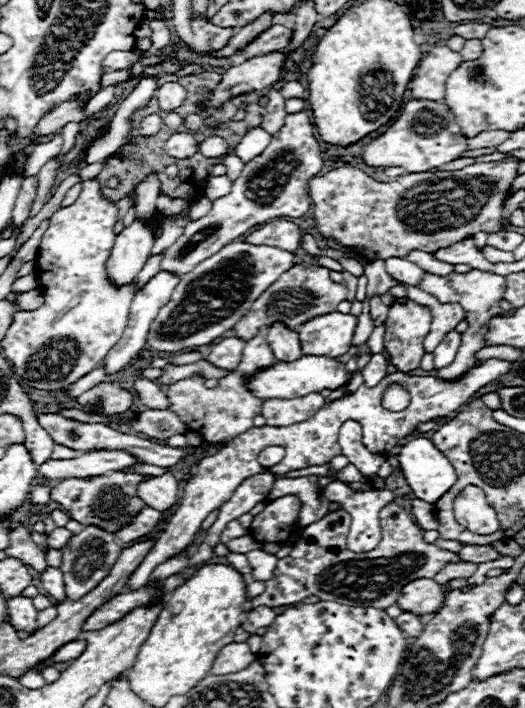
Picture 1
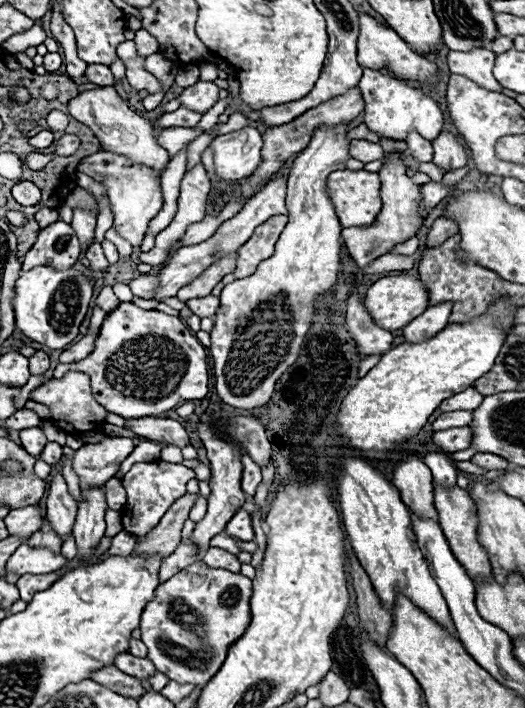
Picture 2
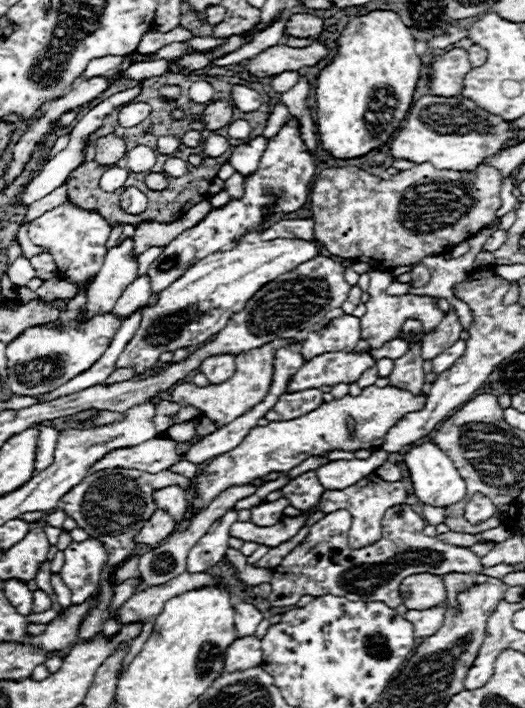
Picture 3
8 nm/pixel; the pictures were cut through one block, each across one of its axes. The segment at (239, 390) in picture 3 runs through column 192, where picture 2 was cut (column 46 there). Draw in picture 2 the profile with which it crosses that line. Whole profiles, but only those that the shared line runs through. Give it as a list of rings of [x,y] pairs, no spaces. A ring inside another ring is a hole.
[[[66,372],[62,378],[52,378],[48,384],[32,390],[30,400],[46,404],[50,408],[52,422],[66,434],[90,432],[100,424],[104,424],[104,418],[106,418],[106,410],[94,400],[90,392],[90,378],[82,372]]]

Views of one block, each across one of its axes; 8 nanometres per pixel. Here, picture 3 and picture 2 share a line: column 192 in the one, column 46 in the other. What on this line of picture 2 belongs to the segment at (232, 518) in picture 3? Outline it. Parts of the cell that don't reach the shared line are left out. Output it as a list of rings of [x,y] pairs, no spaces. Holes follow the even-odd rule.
[[[22,544],[16,548],[16,552],[10,556],[6,570],[14,570],[20,576],[30,574],[42,574],[42,572],[54,572],[60,570],[68,560],[62,556],[62,552],[52,552],[48,548],[32,548],[28,544]]]

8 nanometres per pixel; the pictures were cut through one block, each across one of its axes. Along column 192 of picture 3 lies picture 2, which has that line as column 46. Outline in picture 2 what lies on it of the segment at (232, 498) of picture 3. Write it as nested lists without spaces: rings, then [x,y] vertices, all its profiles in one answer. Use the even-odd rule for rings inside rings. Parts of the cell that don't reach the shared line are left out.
[[[44,518],[42,528],[36,530],[36,532],[30,536],[28,544],[30,544],[30,546],[38,546],[38,544],[42,544],[42,546],[46,546],[46,548],[54,548],[54,552],[58,552],[60,546],[62,546],[62,540],[58,538],[58,534],[56,534],[54,528],[50,526],[50,522]]]

